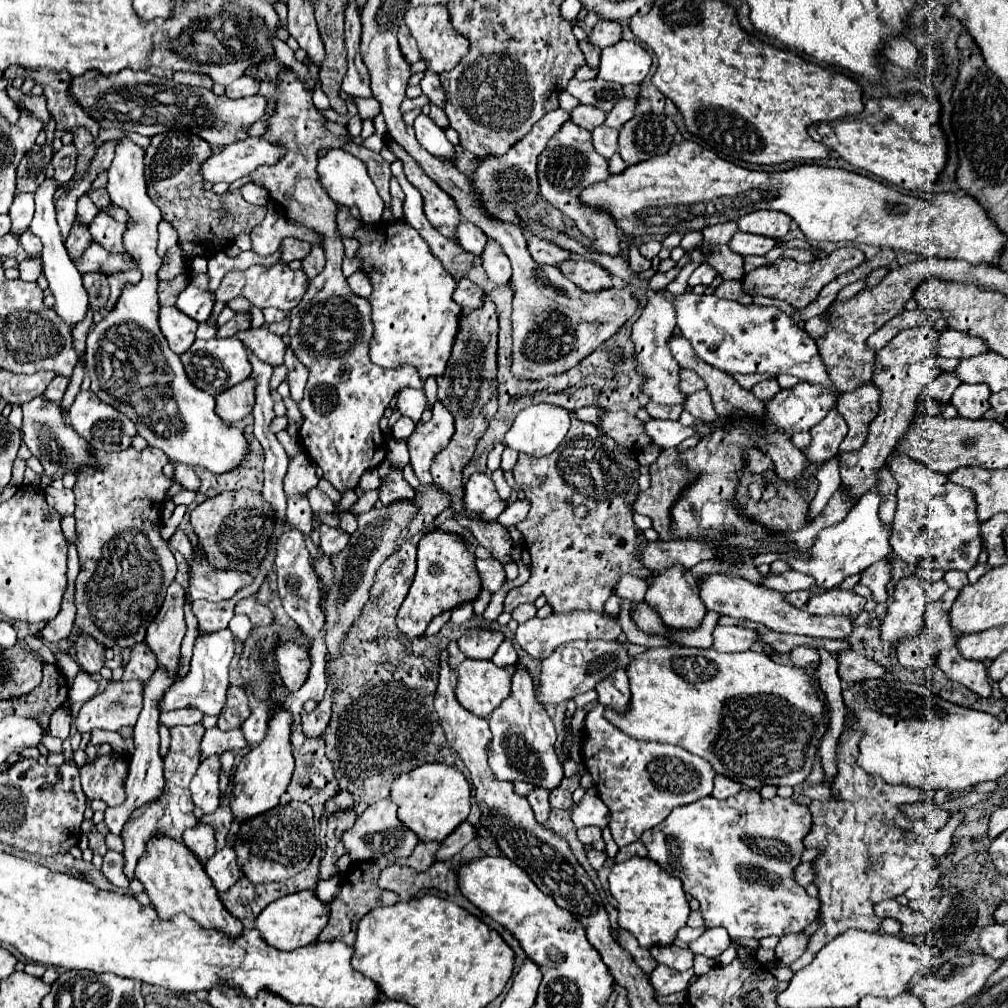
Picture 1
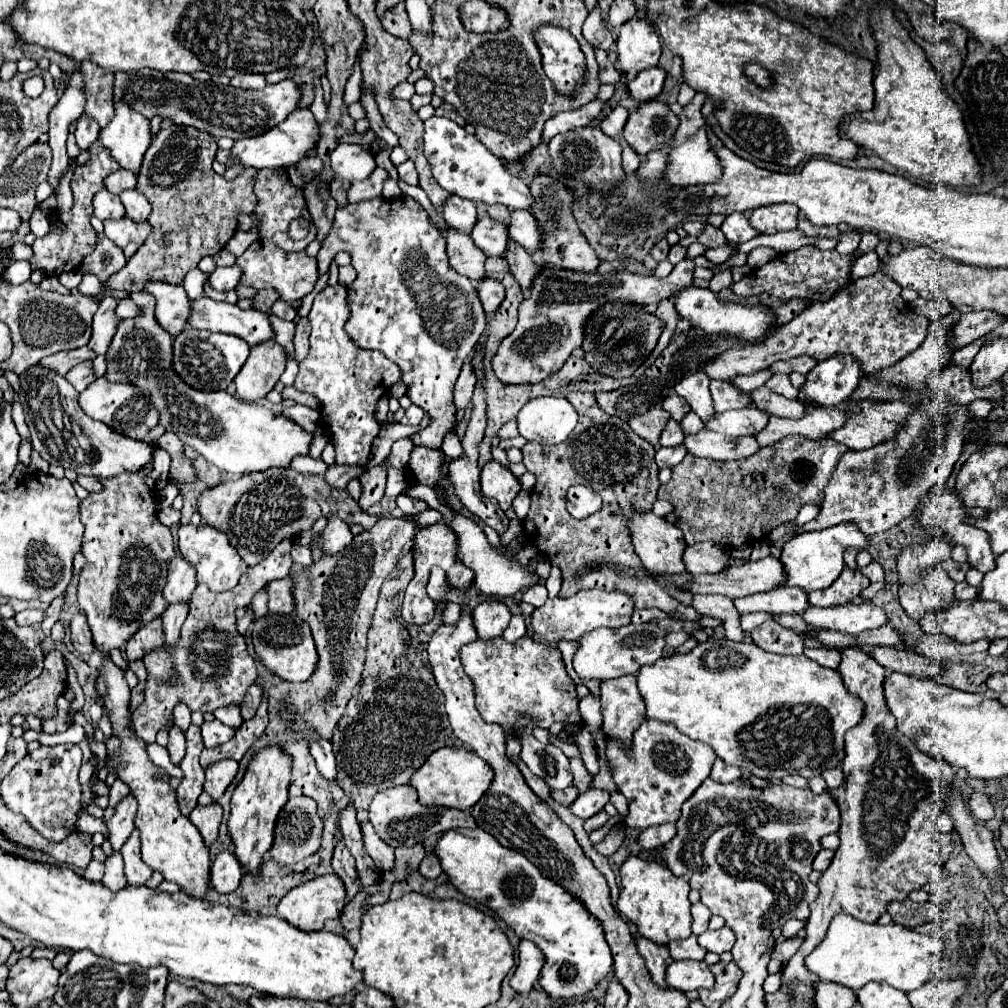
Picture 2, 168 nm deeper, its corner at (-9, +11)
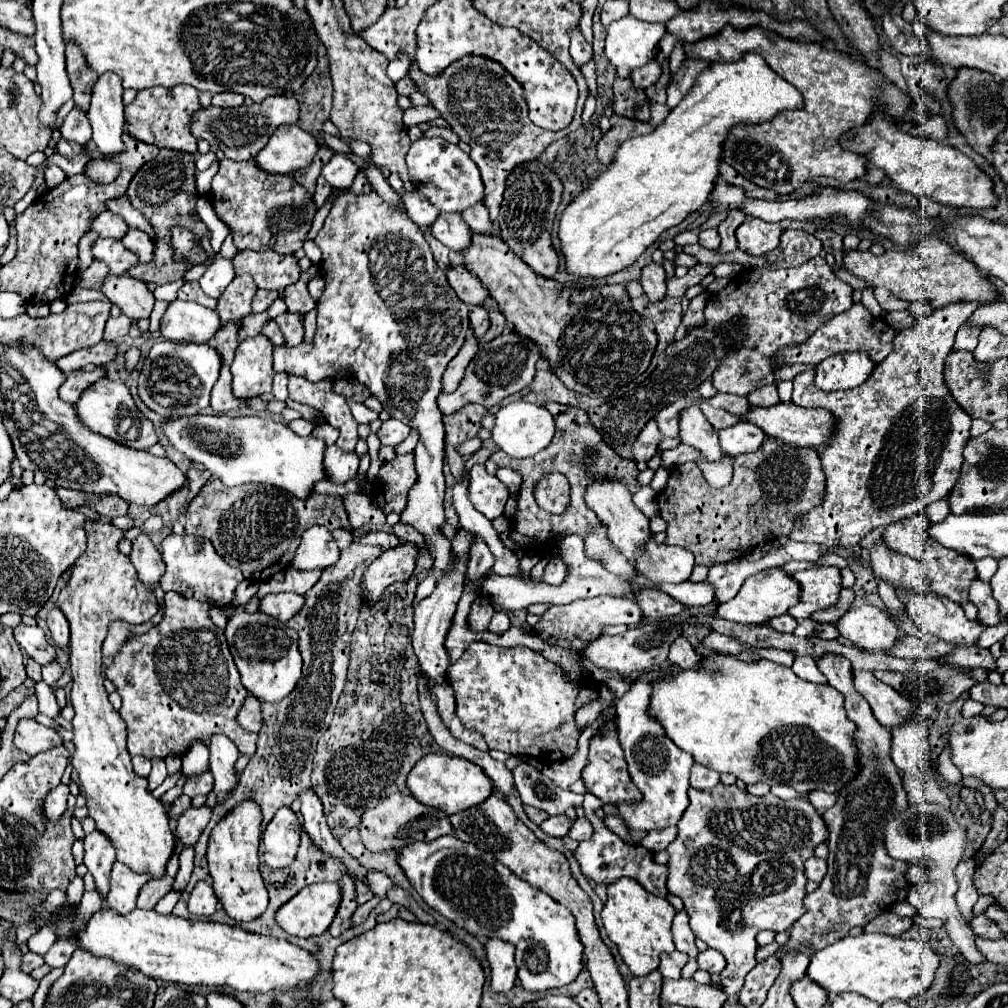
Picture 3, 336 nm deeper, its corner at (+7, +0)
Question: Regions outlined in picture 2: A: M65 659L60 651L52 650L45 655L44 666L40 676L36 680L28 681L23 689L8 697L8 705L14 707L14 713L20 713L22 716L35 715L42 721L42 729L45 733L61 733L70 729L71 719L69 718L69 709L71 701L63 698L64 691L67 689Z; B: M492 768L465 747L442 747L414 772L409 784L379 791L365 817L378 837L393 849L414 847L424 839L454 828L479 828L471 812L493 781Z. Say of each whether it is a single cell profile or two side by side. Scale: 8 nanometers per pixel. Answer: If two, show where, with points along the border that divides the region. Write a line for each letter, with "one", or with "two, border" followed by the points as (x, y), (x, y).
A: two, border (61, 697), (56, 700), (56, 713), (52, 717), (45, 717), (42, 720)
B: two, border (409, 783), (415, 790), (417, 799), (426, 806), (470, 810)

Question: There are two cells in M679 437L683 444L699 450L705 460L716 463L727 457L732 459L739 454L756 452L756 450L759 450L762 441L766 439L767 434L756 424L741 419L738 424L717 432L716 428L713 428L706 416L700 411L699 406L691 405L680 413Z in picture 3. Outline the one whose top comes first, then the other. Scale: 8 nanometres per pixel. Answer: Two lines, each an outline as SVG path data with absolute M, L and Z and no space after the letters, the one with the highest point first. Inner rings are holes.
M691 405L680 413L679 437L683 444L699 450L708 462L721 462L729 457L720 447L716 428L708 422L699 406Z
M741 420L732 427L719 430L720 447L732 459L739 454L747 454L759 450L767 434L752 422Z

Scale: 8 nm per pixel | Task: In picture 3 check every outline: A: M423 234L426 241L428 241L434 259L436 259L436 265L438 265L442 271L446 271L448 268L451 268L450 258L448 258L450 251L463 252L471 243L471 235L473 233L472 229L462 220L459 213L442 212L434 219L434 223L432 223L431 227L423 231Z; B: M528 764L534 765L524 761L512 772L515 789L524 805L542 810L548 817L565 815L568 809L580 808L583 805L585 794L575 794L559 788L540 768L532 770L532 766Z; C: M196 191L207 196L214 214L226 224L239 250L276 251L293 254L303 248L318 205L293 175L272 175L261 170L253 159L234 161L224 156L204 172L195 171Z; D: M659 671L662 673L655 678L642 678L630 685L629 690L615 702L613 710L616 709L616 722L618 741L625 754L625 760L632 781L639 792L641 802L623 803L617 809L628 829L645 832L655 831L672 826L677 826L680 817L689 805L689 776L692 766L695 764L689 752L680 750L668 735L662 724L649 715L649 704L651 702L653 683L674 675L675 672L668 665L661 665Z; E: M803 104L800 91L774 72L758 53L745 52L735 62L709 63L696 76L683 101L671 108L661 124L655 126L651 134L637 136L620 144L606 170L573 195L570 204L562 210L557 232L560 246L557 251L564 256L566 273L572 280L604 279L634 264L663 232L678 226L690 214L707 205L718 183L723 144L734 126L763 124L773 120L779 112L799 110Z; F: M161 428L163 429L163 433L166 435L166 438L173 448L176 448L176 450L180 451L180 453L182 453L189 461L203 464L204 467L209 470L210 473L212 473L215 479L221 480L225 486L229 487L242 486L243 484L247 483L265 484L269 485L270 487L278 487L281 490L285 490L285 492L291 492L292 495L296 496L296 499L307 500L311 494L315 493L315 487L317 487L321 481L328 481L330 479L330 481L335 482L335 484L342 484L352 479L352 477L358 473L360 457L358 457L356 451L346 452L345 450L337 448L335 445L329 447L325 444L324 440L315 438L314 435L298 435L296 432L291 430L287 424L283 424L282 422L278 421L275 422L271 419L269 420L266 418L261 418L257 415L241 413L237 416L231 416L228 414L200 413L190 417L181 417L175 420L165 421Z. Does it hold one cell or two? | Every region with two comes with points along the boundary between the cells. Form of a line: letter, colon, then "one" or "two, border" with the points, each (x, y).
A: two, border (428, 228), (429, 232), (450, 250)
B: one
C: two, border (220, 160), (217, 172), (210, 182), (208, 196)
D: one
E: one
F: two, border (328, 446), (324, 452), (323, 464), (329, 478)

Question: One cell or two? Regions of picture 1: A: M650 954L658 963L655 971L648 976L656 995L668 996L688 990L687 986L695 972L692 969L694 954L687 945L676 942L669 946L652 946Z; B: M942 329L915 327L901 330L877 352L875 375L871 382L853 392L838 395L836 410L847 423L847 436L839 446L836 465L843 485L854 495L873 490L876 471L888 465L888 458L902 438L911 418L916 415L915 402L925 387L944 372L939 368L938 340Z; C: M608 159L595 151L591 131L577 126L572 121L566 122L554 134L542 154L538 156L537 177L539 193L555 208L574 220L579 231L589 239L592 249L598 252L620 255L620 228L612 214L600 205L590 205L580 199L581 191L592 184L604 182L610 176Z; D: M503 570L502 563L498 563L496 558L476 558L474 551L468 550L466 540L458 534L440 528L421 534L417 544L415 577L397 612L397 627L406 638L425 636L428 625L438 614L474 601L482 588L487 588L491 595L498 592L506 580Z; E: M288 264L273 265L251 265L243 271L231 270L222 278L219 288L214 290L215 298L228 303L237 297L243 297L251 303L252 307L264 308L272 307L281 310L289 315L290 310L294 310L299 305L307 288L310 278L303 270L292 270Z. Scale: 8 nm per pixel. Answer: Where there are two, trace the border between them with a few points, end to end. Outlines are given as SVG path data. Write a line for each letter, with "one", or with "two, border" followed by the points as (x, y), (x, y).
A: two, border (658, 964), (664, 964), (677, 971), (691, 969)
B: two, border (872, 380), (880, 389), (880, 409), (868, 425), (862, 445), (851, 451), (839, 453)
C: one
D: two, border (476, 558), (474, 568), (479, 576), (482, 587)
E: one

